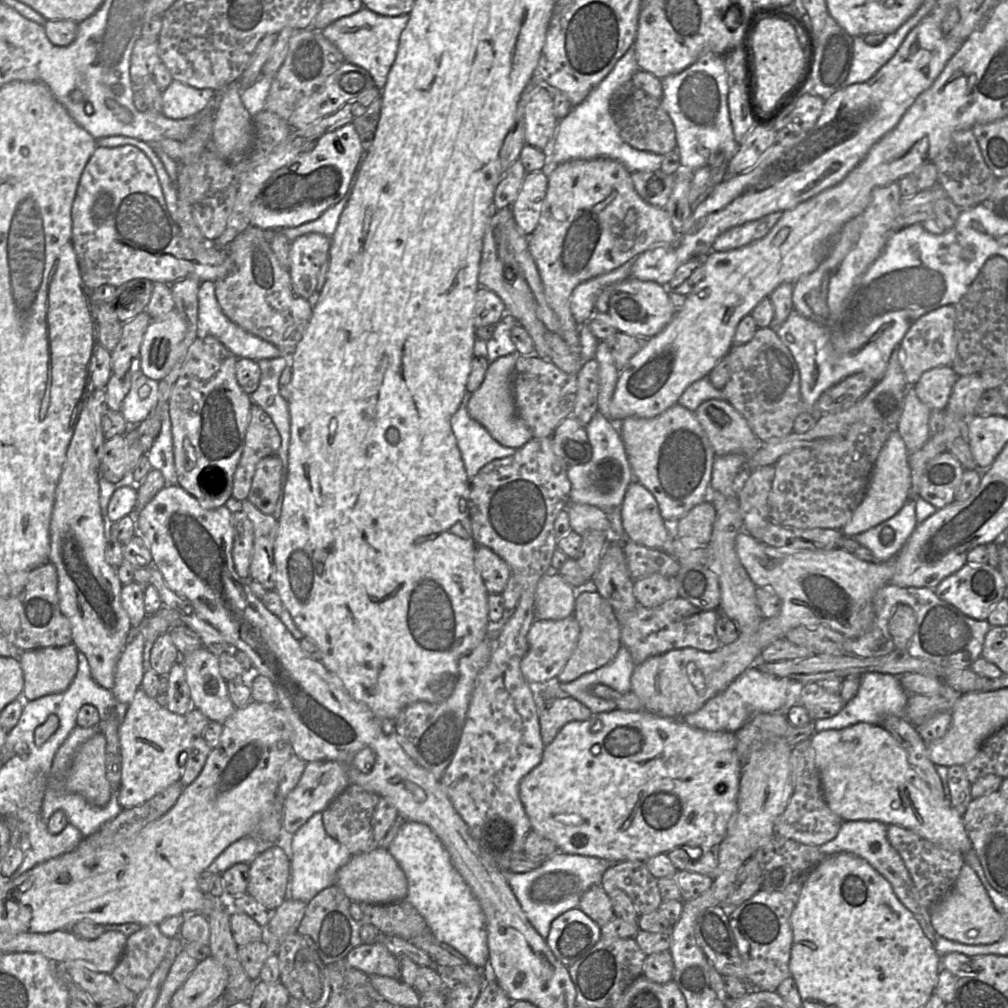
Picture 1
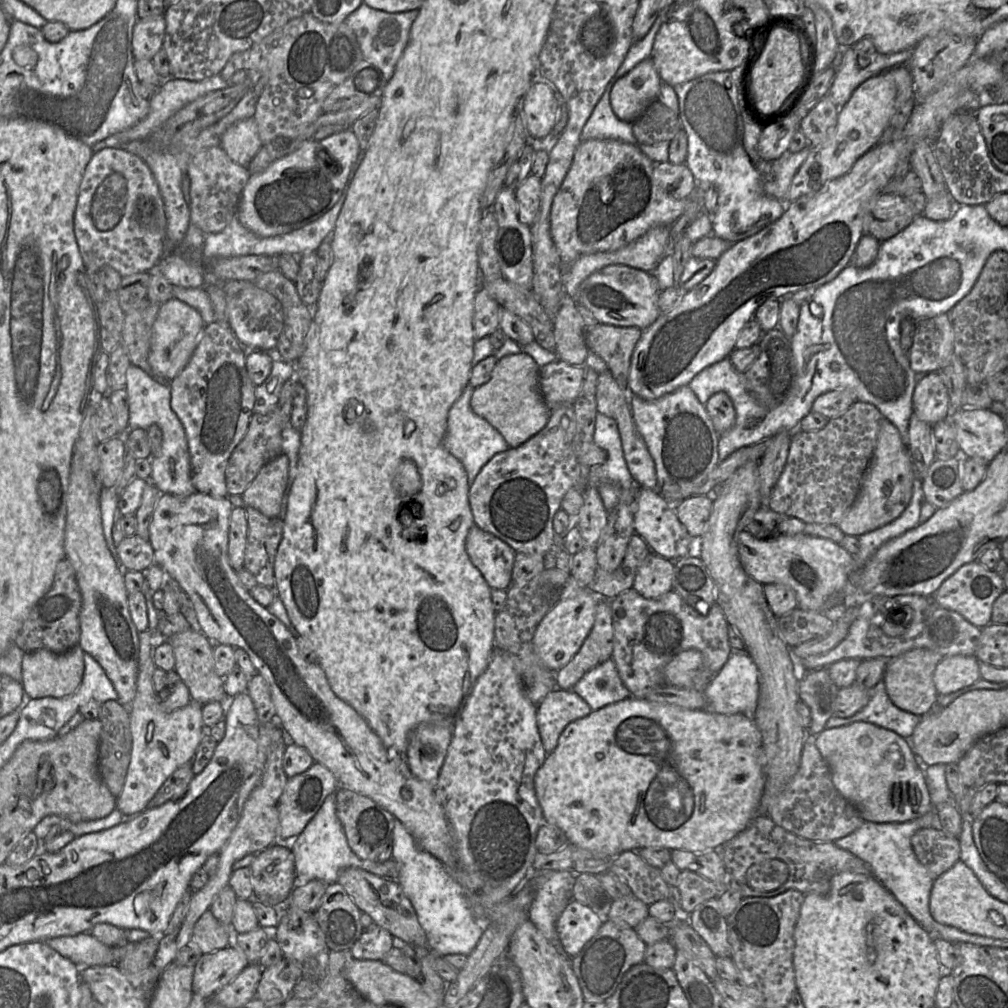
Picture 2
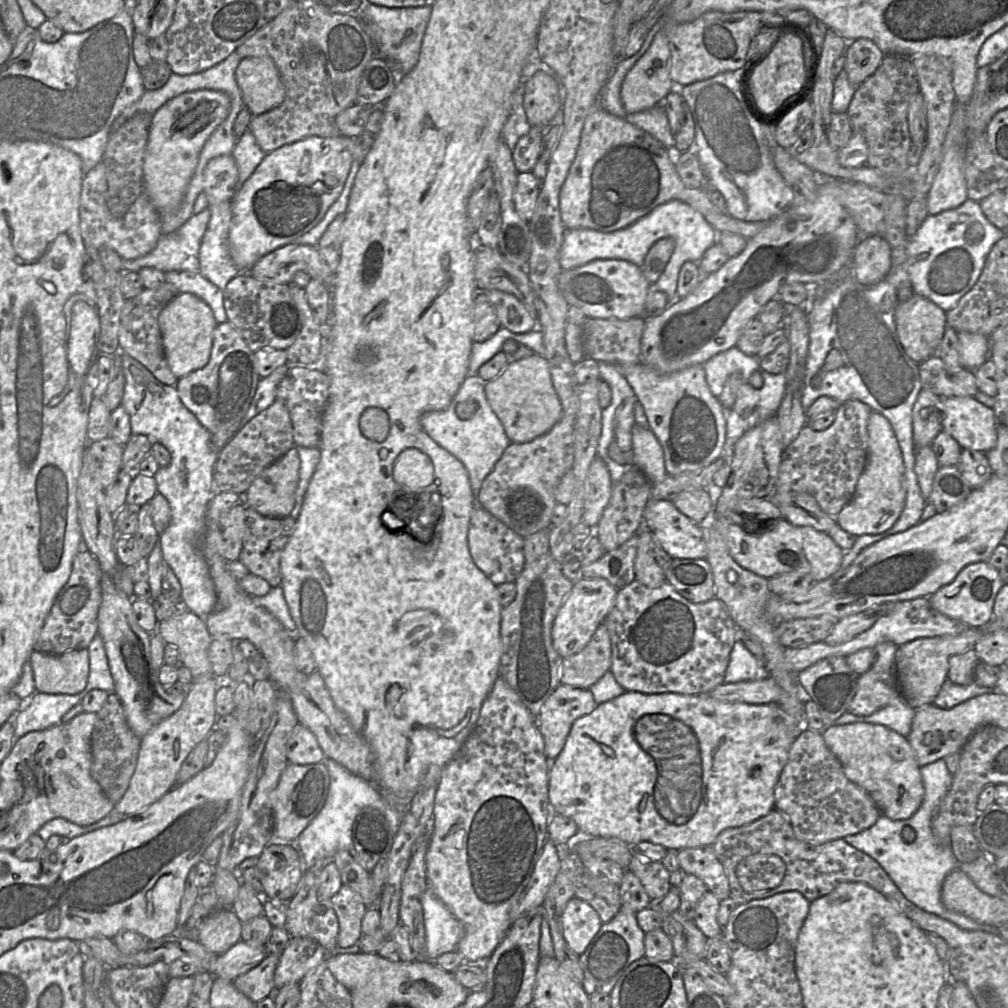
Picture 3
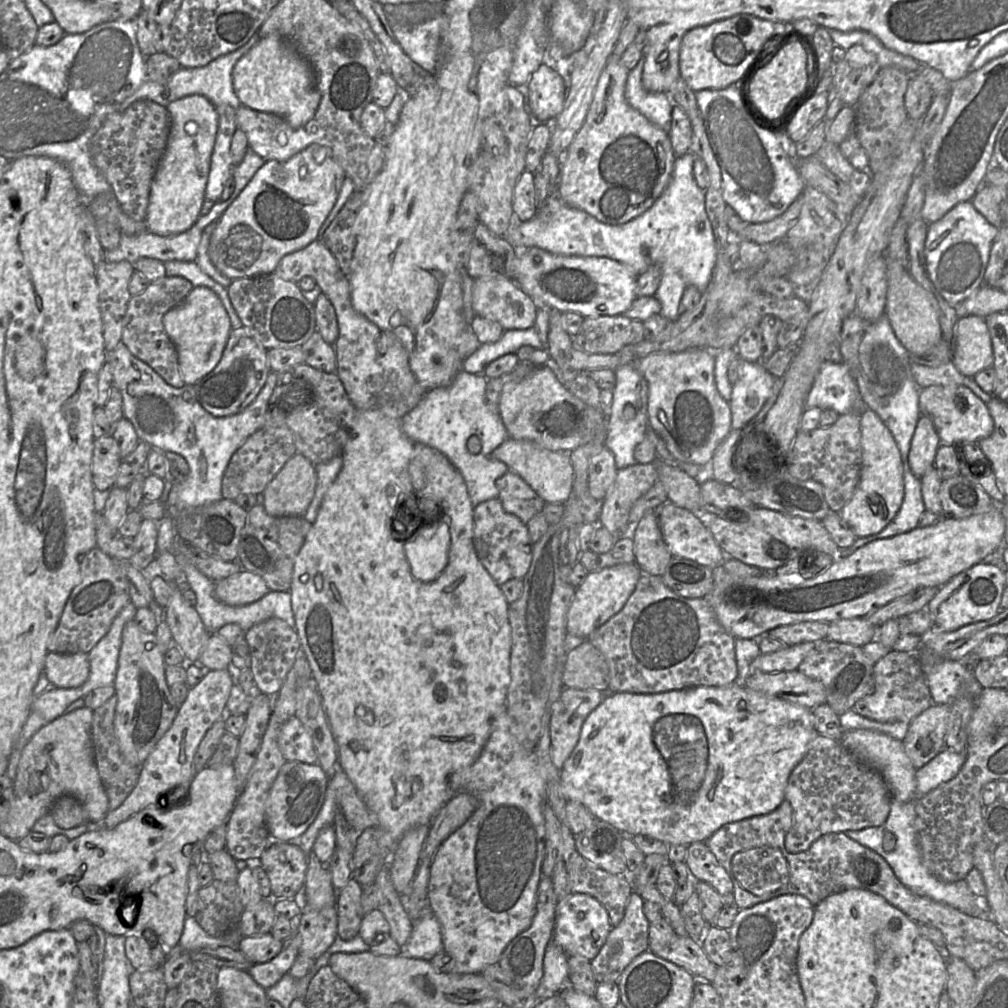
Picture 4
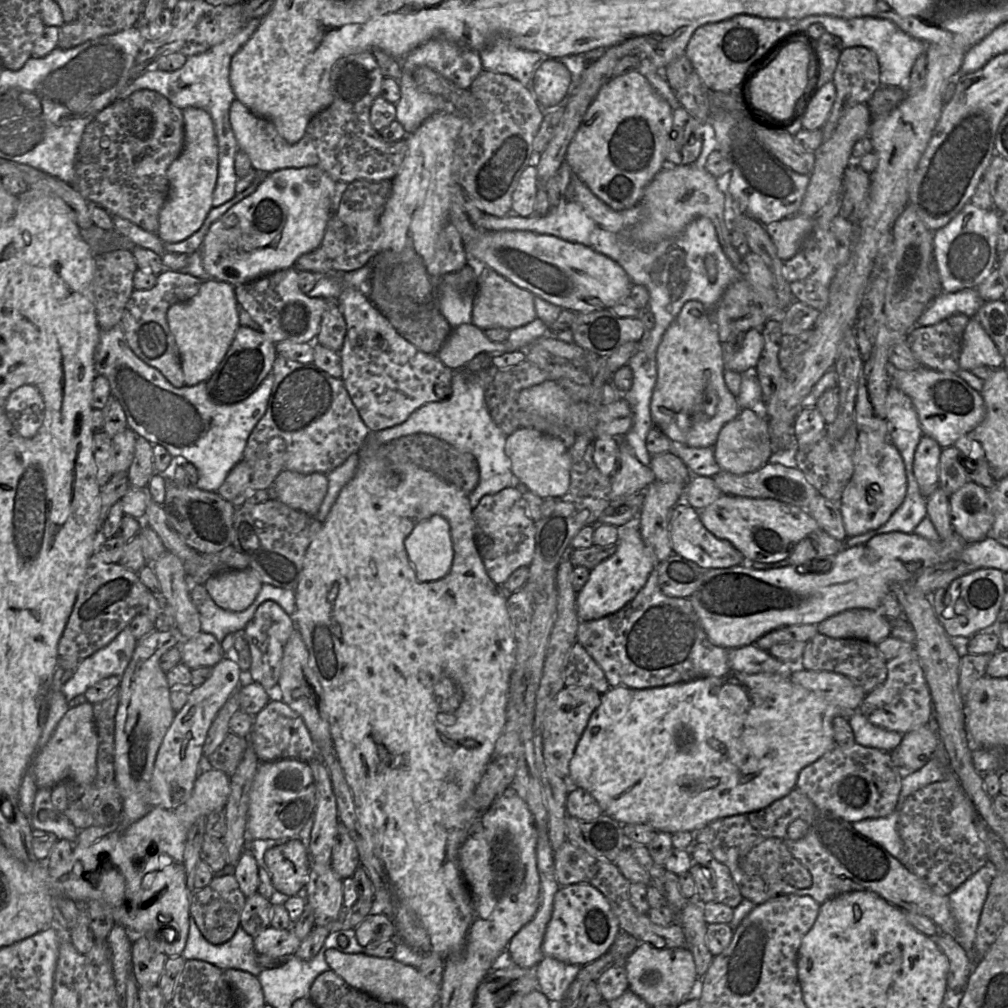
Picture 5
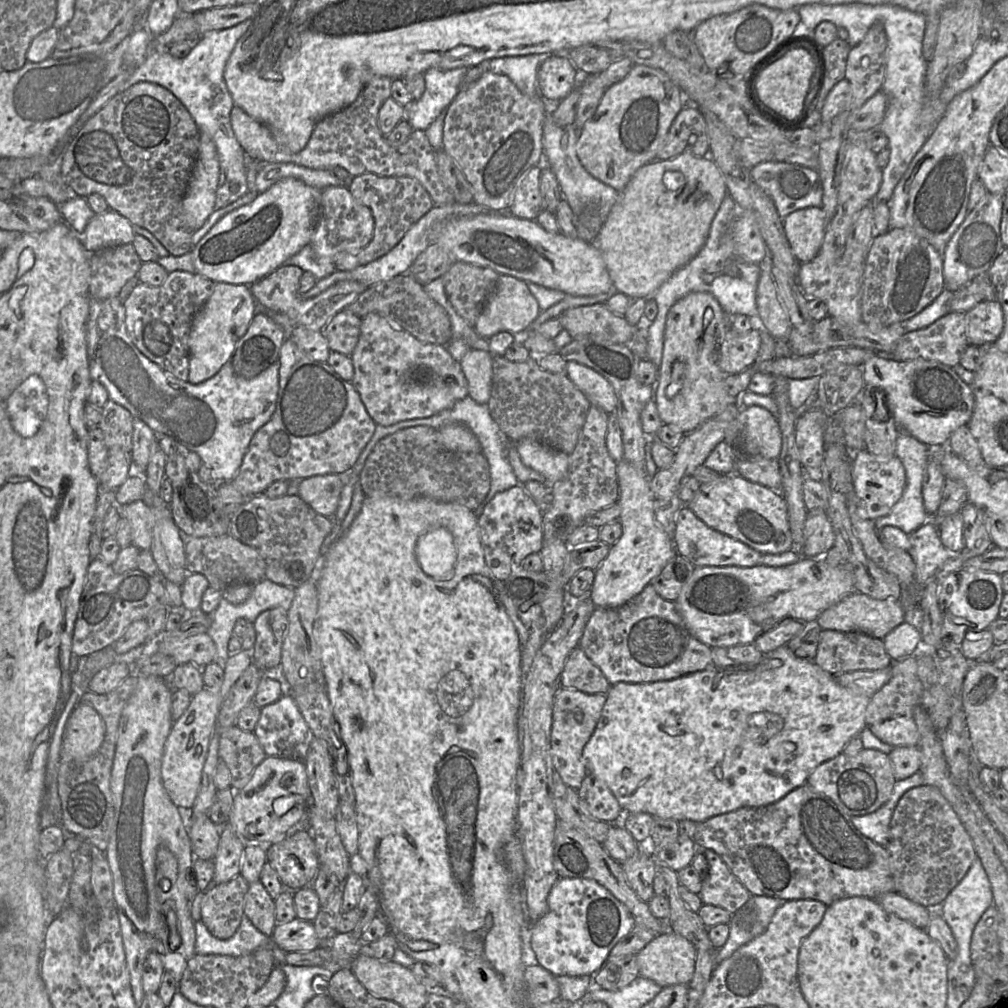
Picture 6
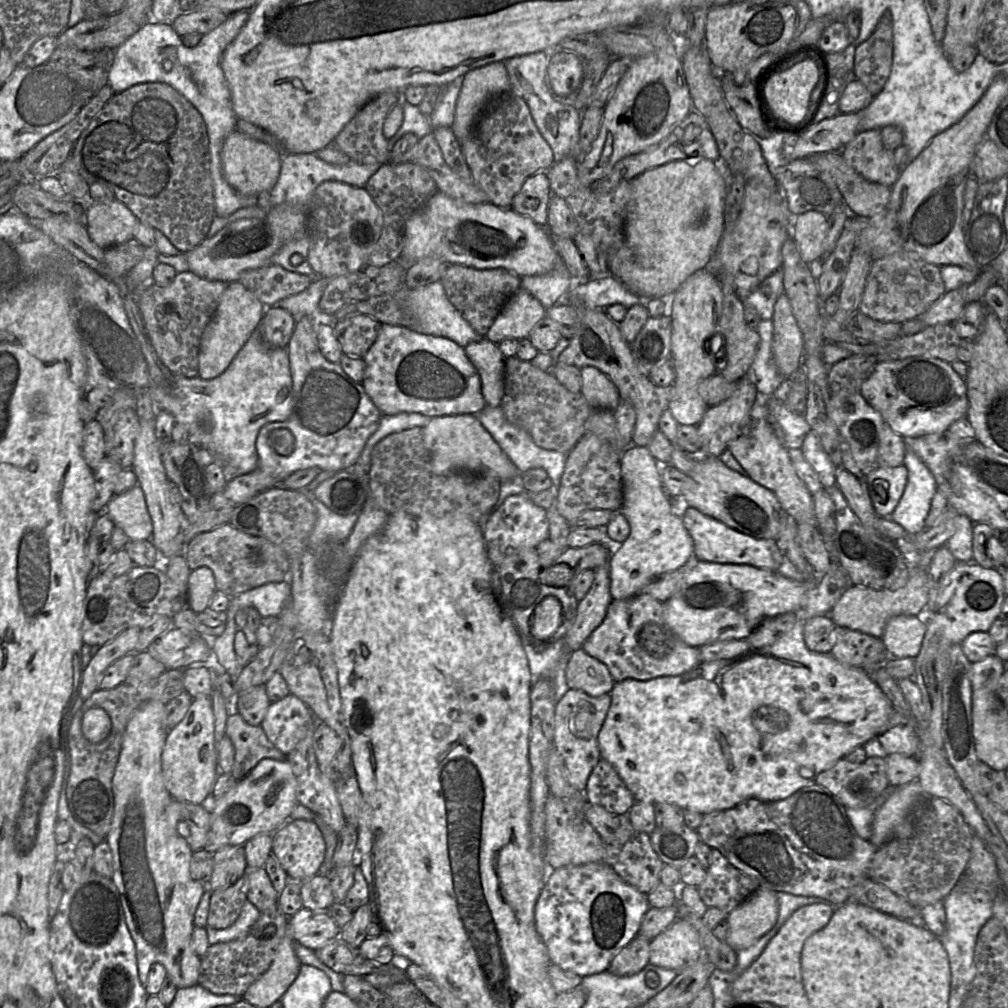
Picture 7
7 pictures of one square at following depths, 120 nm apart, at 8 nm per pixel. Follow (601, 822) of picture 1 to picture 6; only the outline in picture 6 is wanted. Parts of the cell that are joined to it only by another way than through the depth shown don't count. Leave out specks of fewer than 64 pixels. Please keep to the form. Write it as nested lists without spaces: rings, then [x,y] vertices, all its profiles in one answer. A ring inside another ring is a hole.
[[[787,644],[763,653],[755,663],[719,667],[712,665],[671,680],[646,683],[619,682],[611,685],[606,694],[597,726],[583,749],[588,772],[601,778],[610,788],[625,813],[648,813],[665,819],[692,820],[701,823],[713,816],[743,807],[760,807],[777,802],[790,791],[804,785],[814,769],[843,752],[847,743],[867,726],[866,708],[870,697],[855,694],[841,686],[834,675],[823,670],[813,660],[795,656]]]

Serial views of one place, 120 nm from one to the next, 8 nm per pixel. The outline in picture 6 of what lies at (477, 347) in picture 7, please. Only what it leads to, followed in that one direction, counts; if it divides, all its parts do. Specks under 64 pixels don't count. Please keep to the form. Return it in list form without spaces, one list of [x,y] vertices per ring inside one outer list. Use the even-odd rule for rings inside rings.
[[[471,349],[460,361],[468,384],[468,394],[480,404],[487,404],[492,389],[494,355],[490,351]]]

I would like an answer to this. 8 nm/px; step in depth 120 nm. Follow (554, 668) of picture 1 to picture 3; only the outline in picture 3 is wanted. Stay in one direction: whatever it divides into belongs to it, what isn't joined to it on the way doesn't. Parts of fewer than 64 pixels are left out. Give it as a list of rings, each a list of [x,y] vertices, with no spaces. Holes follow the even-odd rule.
[[[580,578],[572,581],[571,592],[559,608],[552,627],[552,644],[564,659],[579,653],[613,608],[618,590],[603,578]]]

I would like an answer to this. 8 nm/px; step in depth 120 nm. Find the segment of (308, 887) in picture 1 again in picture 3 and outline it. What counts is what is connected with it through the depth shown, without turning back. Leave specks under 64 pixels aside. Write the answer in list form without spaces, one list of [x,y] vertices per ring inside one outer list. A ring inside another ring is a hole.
[[[325,757],[323,763],[330,777],[327,799],[321,811],[296,840],[297,848],[306,869],[331,860],[339,850],[354,849],[352,826],[355,818],[363,808],[372,807],[384,814],[385,809],[391,809],[392,807],[383,797],[377,785],[351,773],[333,759]]]

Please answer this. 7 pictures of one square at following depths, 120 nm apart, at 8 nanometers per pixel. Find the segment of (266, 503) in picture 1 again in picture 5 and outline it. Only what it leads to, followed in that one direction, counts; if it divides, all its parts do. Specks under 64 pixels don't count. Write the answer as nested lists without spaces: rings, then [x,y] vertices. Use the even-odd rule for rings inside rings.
[[[283,469],[276,477],[271,493],[289,507],[315,516],[328,490],[327,474],[302,474]]]

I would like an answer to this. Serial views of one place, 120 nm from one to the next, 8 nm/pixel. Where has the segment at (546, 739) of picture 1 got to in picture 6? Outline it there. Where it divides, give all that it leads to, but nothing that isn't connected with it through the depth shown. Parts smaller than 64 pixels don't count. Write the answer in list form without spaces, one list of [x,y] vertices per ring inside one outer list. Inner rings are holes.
[[[560,688],[555,695],[550,757],[554,770],[563,782],[573,789],[579,789],[588,773],[588,767],[583,758],[583,749],[597,726],[606,699],[606,694],[588,694],[571,688]]]

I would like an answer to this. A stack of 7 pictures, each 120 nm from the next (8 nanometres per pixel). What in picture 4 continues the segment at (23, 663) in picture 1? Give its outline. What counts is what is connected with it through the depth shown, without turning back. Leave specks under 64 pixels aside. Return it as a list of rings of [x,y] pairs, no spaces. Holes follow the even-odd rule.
[[[48,652],[43,673],[55,688],[80,687],[86,682],[90,673],[88,654]]]

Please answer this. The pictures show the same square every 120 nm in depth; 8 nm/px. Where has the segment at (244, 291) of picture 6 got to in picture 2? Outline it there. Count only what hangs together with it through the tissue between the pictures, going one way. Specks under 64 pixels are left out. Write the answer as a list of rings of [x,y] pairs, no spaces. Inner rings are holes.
[[[172,297],[160,305],[159,312],[152,326],[152,336],[148,362],[151,376],[174,379],[189,362],[206,326],[200,313],[185,302]]]

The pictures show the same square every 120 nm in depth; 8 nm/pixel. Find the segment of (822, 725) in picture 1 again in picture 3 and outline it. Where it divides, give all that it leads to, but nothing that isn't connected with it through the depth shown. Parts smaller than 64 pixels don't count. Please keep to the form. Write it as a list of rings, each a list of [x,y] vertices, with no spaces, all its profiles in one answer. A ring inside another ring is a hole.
[[[902,699],[902,701],[880,708],[869,716],[856,716],[846,711],[834,721],[834,725],[845,725],[850,723],[881,724],[904,737],[908,737],[915,711],[916,709]]]

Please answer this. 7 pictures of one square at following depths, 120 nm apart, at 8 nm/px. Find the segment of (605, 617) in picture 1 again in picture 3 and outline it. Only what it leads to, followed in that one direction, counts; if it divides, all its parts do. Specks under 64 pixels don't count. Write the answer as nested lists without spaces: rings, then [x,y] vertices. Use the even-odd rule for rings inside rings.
[[[604,623],[599,625],[588,644],[577,654],[563,659],[560,684],[589,689],[611,666],[611,640]]]

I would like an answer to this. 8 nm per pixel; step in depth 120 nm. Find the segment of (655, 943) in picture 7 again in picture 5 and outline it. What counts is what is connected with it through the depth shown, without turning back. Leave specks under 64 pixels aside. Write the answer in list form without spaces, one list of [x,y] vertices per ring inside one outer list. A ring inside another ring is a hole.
[[[640,942],[627,957],[624,967],[628,989],[644,1000],[649,1007],[678,1006],[687,999],[698,977],[693,955],[688,948],[661,949]]]

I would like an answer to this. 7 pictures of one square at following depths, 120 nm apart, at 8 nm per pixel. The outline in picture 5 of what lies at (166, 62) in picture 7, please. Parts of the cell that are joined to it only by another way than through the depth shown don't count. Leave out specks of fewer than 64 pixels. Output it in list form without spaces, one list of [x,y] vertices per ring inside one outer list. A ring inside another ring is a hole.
[[[261,19],[248,20],[236,34],[204,53],[188,57],[185,64],[176,71],[165,72],[154,67],[149,68],[132,80],[116,98],[116,101],[124,100],[136,91],[151,90],[164,96],[173,106],[181,110],[193,107],[202,109],[210,115],[218,148],[218,175],[212,201],[213,207],[224,204],[237,194],[235,185],[238,177],[235,173],[235,155],[239,146],[229,120],[230,107],[236,99],[229,81],[230,63],[232,57],[250,39],[260,23]]]

